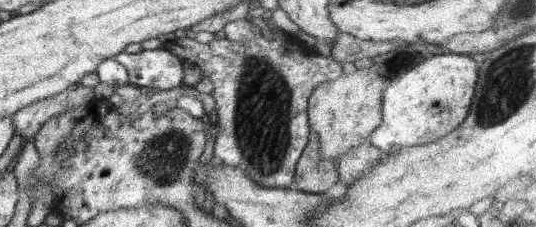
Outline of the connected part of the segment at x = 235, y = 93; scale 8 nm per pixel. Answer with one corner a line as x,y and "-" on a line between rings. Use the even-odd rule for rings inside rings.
272,20
268,21
268,26
273,33
273,40
266,40
261,33
246,43
228,42
221,35
214,38
210,44
200,44
195,39
185,37
168,42
163,47
183,60
194,62
202,71
202,79
209,78
215,86
211,92
212,98
216,100
215,112
218,116
214,159
224,165
245,170
259,185
290,189
295,188
295,166
312,135
308,119
310,95
317,86
329,80
336,80
343,72
342,65
331,56
309,56
304,52
302,44
294,44
292,36
295,34
283,32
283,36
280,35
-
288,44
300,48
290,50

